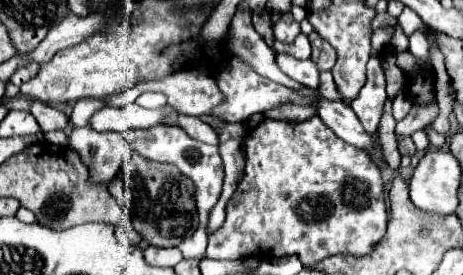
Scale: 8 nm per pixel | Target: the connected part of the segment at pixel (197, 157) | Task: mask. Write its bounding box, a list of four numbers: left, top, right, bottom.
[124,125,224,259]

